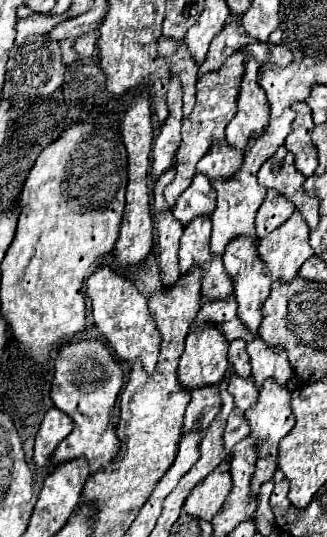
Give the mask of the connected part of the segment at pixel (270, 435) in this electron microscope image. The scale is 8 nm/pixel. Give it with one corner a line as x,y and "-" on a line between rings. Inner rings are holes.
264,381
256,405
246,411
246,419
250,421
252,435
258,437
258,461
256,461
256,473
252,477
252,491
258,493
260,485
274,477
274,471
278,469
278,445
282,437
286,437
296,423
292,407
290,407
290,391
282,389
276,381

